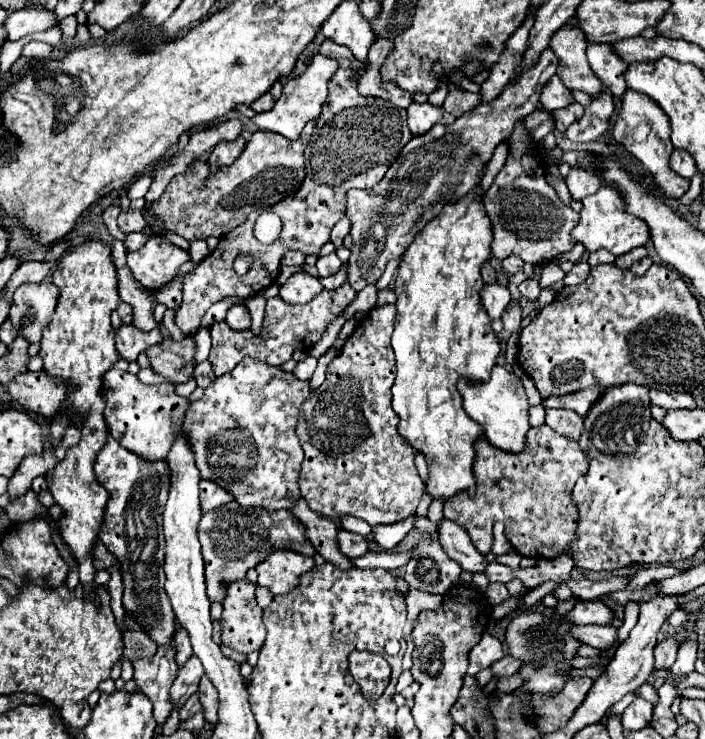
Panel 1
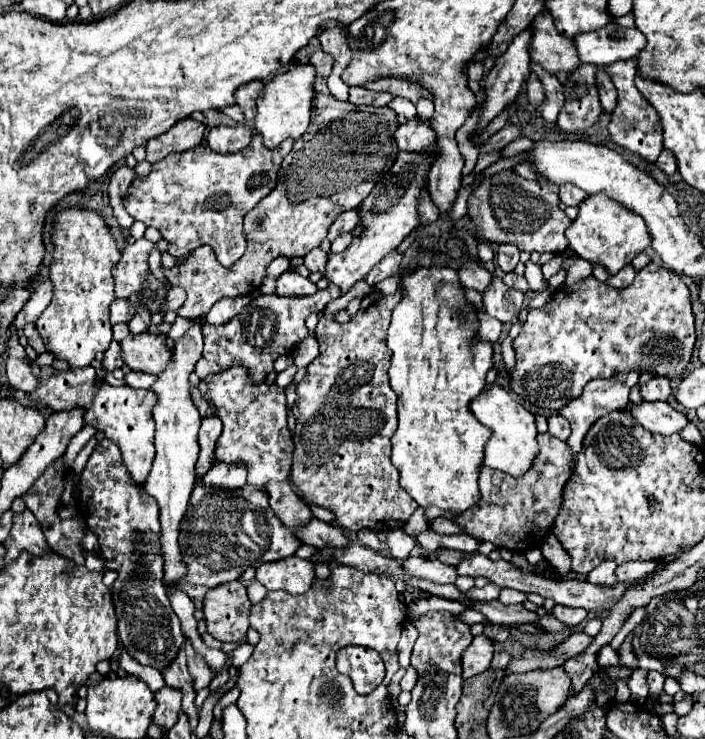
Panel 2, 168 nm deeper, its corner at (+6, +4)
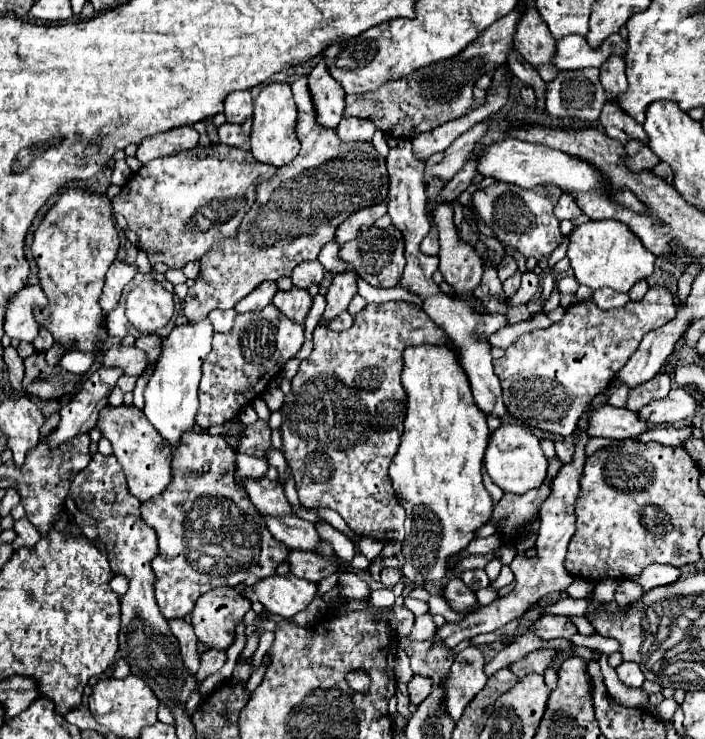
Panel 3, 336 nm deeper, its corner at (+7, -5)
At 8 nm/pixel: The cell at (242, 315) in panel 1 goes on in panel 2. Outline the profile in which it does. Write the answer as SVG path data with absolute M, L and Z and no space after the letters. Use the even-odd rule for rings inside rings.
M249 294L247 296L237 296L237 298L223 298L209 310L209 314L205 316L205 322L225 324L227 320L231 320L231 316L237 316L249 302L251 302Z

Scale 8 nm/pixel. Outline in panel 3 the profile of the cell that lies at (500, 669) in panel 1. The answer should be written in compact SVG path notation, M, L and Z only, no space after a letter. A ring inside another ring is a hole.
M624 661L624 663L620 663L620 665L616 667L616 673L618 673L620 681L622 681L624 685L628 685L628 687L640 687L640 685L644 683L644 673L640 671L640 667L638 667L636 663Z

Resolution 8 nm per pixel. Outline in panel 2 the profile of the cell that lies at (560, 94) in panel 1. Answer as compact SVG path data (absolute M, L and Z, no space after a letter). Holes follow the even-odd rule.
M531 74L529 78L527 78L527 100L529 100L529 104L531 106L535 106L535 108L539 108L541 106L541 102L543 102L543 86L541 86L541 82L539 82L539 78L535 76L535 74Z

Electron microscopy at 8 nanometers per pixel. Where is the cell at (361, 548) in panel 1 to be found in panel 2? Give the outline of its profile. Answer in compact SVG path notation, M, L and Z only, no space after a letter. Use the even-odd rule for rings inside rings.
M313 518L311 524L305 524L303 528L299 528L299 532L295 532L295 536L299 536L299 540L303 544L309 544L315 548L325 548L325 546L335 548L335 546L347 544L347 538L343 536L343 532L337 526L317 520L317 518Z

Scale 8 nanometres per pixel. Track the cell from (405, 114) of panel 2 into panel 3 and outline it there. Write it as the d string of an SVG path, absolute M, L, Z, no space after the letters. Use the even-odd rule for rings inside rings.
M378 129L378 131L374 133L372 143L374 143L374 147L376 147L376 151L378 151L380 157L386 157L386 155L388 155L388 133L386 133L386 131Z

